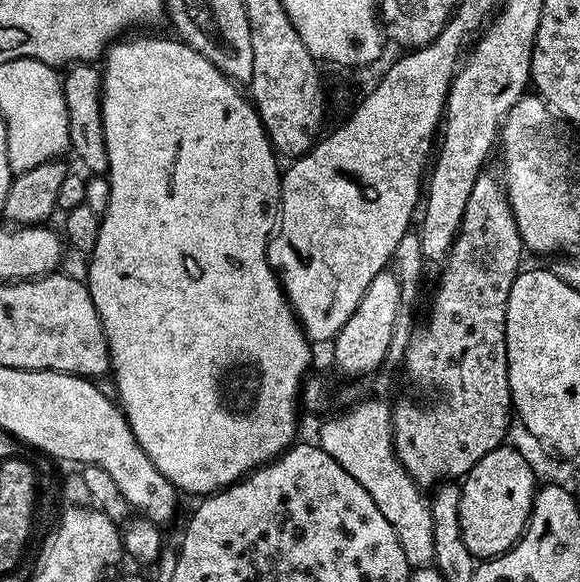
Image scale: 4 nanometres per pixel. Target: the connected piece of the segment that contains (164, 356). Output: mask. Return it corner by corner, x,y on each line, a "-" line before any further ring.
129,36
124,40
114,42
103,55
105,66
103,65
101,70
101,115
103,116
103,136
107,144
107,160
109,161
107,177
111,184
111,204
107,204
107,212
101,215
99,240
95,240
95,248
89,258
87,285
91,292
91,300
99,312
99,320
103,324
105,339
109,341
111,380
117,385
119,405
125,412
125,419
129,421
129,427
135,436
135,440
141,445
143,452
147,452
147,456
151,456
151,464
155,464
155,468
159,468
159,472
167,480
171,480
171,484
176,486
178,491
185,493
186,490
189,494
197,494
196,496
208,496
217,493
218,490
225,489
233,482
238,482
246,474
251,474
254,470
260,470
261,467
278,458
290,446
294,445
296,438
293,437
297,434
297,410
299,411
301,387
310,373
310,371
308,372
309,361
312,360
313,354
309,351
311,343
305,337
305,332
301,329
297,315
294,314
293,307
289,305
289,299
285,297
285,291
281,289
281,283
277,281
273,267
269,265
269,243
274,237
275,227
279,222
282,171
279,166
277,170
279,158
273,149
273,145
269,143
269,137
265,135
261,117
257,115
257,107
246,95
245,98
241,95
242,87
238,83
223,72
219,72
219,68
215,68
215,64
211,64
211,60
199,56
199,52
195,52
195,48
191,48
186,42
180,41
173,36
170,36
170,38
133,37

